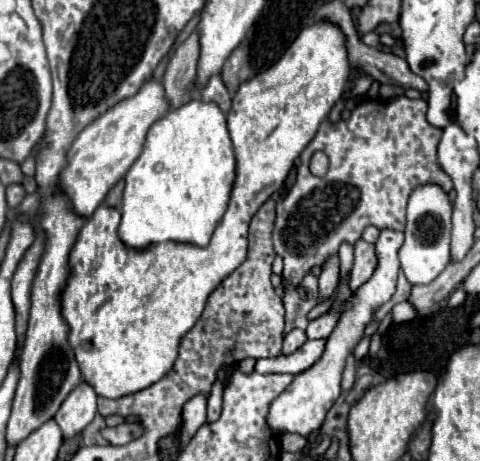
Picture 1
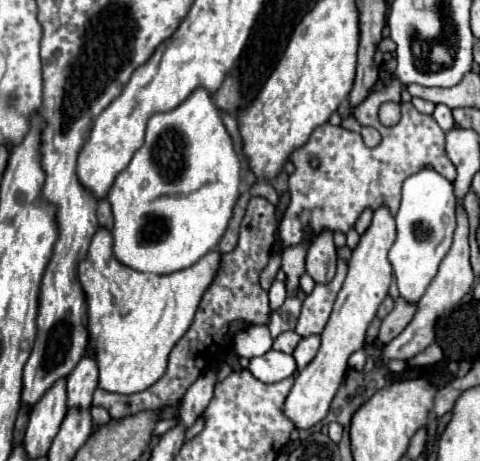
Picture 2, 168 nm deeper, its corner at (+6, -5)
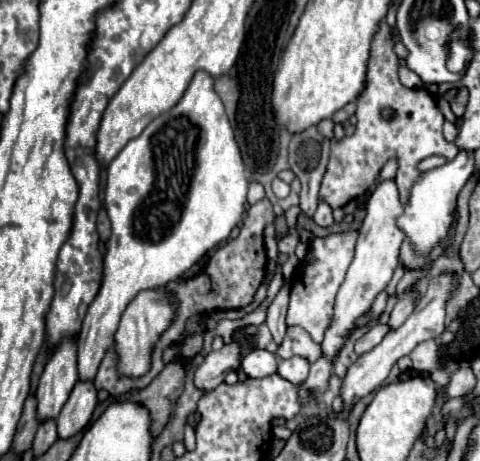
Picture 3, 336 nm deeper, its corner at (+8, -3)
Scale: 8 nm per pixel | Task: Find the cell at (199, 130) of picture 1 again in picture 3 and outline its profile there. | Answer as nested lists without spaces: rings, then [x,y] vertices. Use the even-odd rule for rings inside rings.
[[[196,72],[196,76],[192,78],[188,90],[184,92],[182,100],[170,108],[168,112],[156,116],[146,128],[144,132],[130,140],[122,150],[120,154],[110,162],[108,166],[108,180],[106,180],[106,196],[104,196],[104,206],[108,210],[108,218],[112,222],[112,236],[110,240],[106,242],[106,256],[104,256],[104,280],[102,280],[102,288],[98,292],[98,296],[94,298],[94,302],[90,304],[88,308],[88,314],[84,318],[84,326],[78,334],[78,380],[80,382],[86,382],[86,380],[94,380],[96,372],[98,372],[98,366],[104,358],[104,354],[108,352],[108,348],[114,344],[114,332],[118,328],[118,322],[120,322],[120,314],[124,312],[126,304],[140,292],[140,290],[150,290],[150,288],[158,288],[158,286],[164,286],[168,284],[170,280],[176,280],[178,276],[182,276],[188,268],[192,268],[208,250],[212,250],[214,246],[218,246],[220,242],[224,242],[232,228],[240,222],[240,216],[244,212],[244,204],[246,204],[246,192],[248,192],[248,180],[244,176],[244,164],[242,164],[242,156],[240,156],[240,148],[236,144],[236,138],[234,138],[234,132],[230,128],[230,122],[228,122],[228,116],[224,112],[224,106],[222,106],[222,100],[218,98],[218,94],[214,92],[214,78],[208,76],[206,72]]]

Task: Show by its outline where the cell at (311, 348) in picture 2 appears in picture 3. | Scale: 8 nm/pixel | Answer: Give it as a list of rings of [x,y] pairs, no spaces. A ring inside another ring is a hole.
[[[292,356],[288,360],[280,360],[280,366],[278,366],[278,374],[294,384],[304,382],[308,372],[310,372],[310,362],[304,360],[304,356]]]

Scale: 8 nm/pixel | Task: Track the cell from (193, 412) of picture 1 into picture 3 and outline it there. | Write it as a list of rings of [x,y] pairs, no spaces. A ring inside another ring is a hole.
[[[236,342],[224,344],[222,350],[212,350],[204,362],[194,370],[194,386],[202,392],[214,390],[224,382],[230,370],[240,368],[240,346]]]

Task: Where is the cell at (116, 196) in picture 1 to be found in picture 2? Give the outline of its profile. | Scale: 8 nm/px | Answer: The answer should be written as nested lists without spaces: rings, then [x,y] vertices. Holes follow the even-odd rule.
[[[104,198],[98,202],[98,222],[102,228],[112,230],[112,210],[110,210],[110,202],[106,202]]]

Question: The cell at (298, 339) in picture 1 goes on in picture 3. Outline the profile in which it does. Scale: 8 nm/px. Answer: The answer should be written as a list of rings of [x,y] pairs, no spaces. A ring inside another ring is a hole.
[[[290,326],[286,332],[286,338],[282,340],[282,344],[278,346],[276,352],[280,358],[290,358],[290,356],[304,356],[310,362],[320,358],[320,344],[316,344],[310,334],[300,328],[300,326]]]

